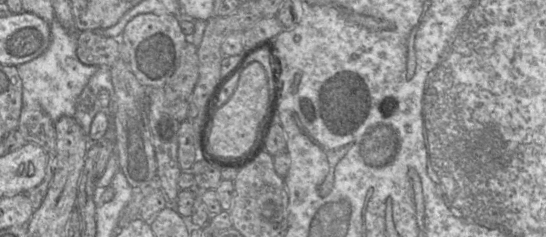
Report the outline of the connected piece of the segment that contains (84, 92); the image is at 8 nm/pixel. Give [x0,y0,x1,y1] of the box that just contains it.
[17,18,114,137]

